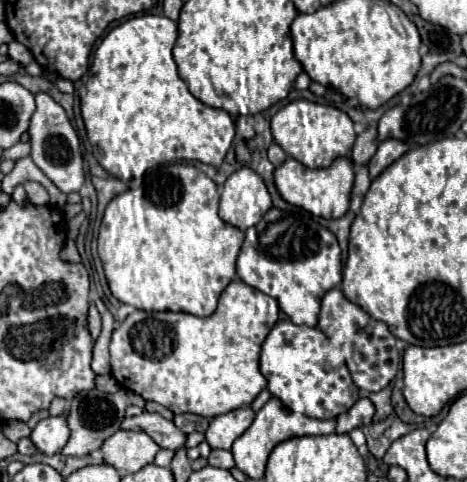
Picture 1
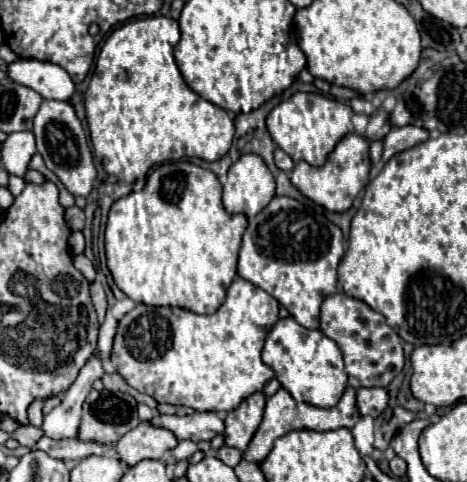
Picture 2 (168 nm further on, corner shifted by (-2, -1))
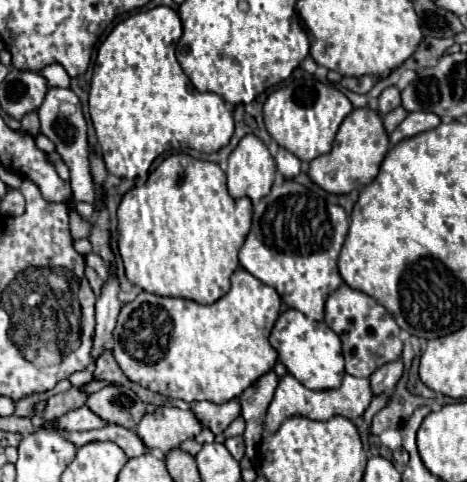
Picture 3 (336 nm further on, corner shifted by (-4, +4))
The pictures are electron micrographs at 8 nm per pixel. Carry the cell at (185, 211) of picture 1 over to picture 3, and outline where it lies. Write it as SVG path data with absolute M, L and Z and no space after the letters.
M186 153L170 155L149 173L144 187L132 187L118 205L118 251L126 277L148 293L210 305L230 289L230 275L239 267L238 253L250 231L250 219L252 203L248 197L234 201L228 195L226 175L218 163L200 161Z

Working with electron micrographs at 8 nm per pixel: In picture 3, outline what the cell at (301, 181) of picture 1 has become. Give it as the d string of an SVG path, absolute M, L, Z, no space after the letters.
M354 109L340 125L332 151L310 161L308 177L328 193L350 193L358 185L368 185L376 179L380 161L388 151L388 135L382 127L380 113L372 109Z

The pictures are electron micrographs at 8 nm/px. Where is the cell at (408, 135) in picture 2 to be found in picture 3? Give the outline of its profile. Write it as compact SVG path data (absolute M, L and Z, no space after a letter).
M408 113L408 117L390 135L390 143L396 145L408 137L414 137L422 131L430 131L438 125L440 125L440 119L434 113Z

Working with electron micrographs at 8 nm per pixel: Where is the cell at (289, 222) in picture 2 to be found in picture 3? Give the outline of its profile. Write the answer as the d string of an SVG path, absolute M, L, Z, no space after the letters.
M278 177L272 187L272 193L254 207L252 229L246 237L246 243L240 249L240 265L262 283L274 287L288 307L298 309L310 321L322 321L326 297L342 285L342 277L338 273L336 263L344 239L348 235L348 225L348 217L340 205L328 203L320 193L296 181Z

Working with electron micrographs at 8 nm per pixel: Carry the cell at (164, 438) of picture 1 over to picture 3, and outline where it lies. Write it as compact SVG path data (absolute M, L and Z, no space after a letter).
M236 399L222 405L198 401L194 405L194 415L204 425L204 429L210 429L212 433L222 433L240 415L240 405Z

